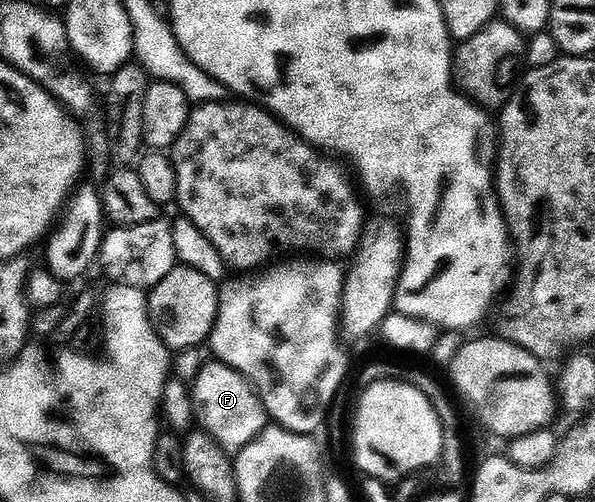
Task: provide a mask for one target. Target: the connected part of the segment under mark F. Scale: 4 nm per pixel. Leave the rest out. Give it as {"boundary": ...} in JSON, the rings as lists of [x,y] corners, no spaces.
{"boundary":[[[219,361],[205,362],[195,383],[190,387],[195,418],[207,435],[229,453],[239,453],[246,445],[260,438],[269,426],[268,412],[248,379],[233,367]]]}

